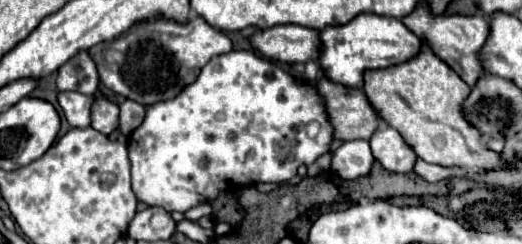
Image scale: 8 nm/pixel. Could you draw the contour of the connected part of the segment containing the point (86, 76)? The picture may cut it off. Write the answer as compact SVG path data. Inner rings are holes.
M79 51L57 71L57 89L59 91L79 91L91 95L99 87L99 75L93 59L87 51Z

